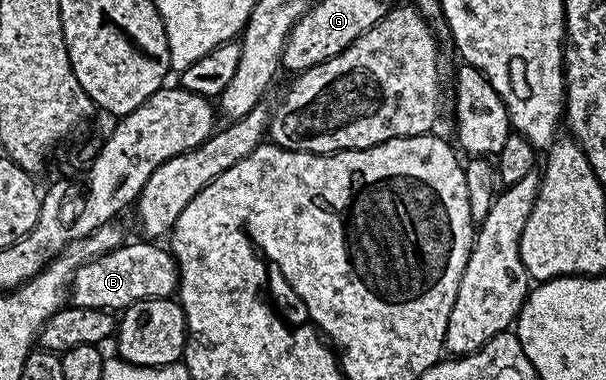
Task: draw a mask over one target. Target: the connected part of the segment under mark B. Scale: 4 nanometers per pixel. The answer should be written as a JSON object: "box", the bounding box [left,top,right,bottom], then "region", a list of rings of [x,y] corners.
{"box":[70,240,178,312],"region":[[[152,240],[125,241],[117,250],[99,254],[76,267],[70,279],[70,302],[82,308],[123,312],[130,304],[147,298],[170,298],[178,290],[176,260]]]}

